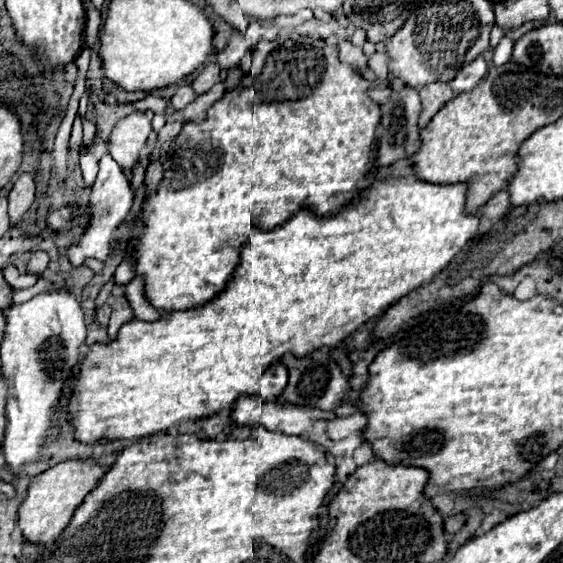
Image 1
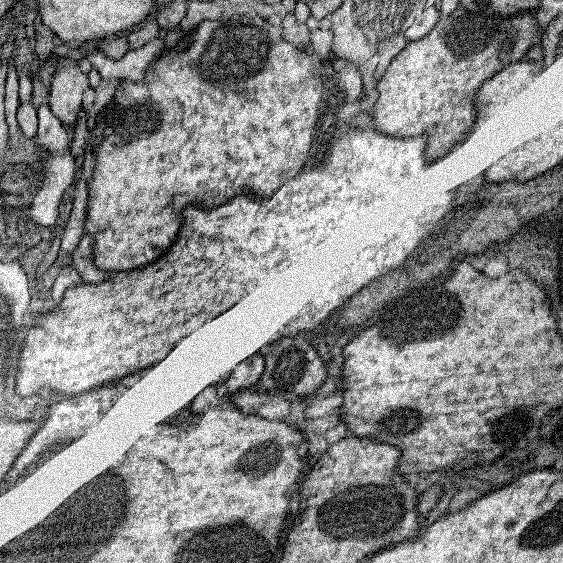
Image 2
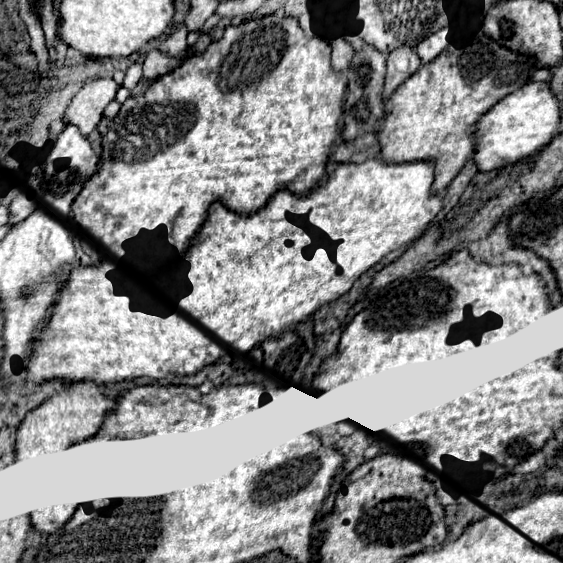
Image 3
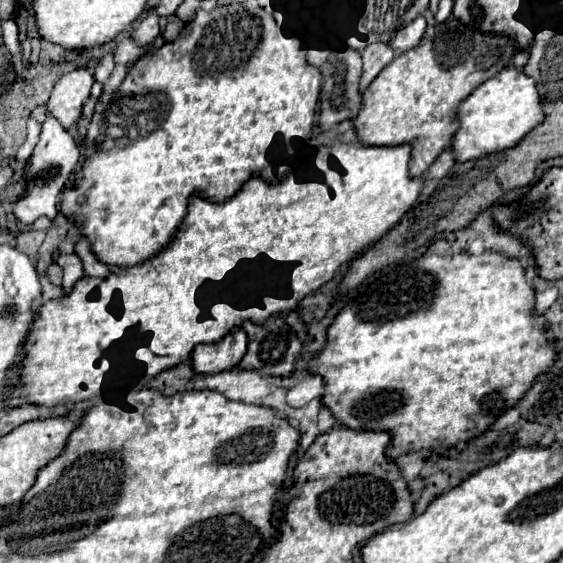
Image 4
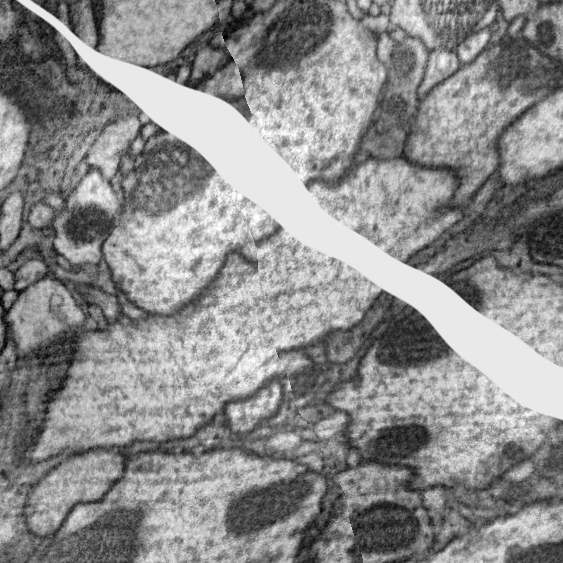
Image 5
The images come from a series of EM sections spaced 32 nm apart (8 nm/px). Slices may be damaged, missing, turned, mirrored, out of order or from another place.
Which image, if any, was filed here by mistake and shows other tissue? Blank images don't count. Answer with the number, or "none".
none

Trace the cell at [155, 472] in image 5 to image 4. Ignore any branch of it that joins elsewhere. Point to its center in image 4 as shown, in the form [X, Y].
[157, 498]

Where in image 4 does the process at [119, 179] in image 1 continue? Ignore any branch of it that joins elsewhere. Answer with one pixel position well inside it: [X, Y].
[55, 160]

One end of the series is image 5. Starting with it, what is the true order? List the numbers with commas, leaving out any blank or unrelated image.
5, 3, 4, 1, 2

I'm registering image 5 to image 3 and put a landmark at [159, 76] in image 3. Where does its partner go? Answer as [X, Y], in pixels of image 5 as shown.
[209, 74]

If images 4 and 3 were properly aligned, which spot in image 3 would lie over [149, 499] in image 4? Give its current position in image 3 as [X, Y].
[194, 542]

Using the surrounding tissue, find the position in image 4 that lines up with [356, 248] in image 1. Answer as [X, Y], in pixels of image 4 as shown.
[308, 212]

